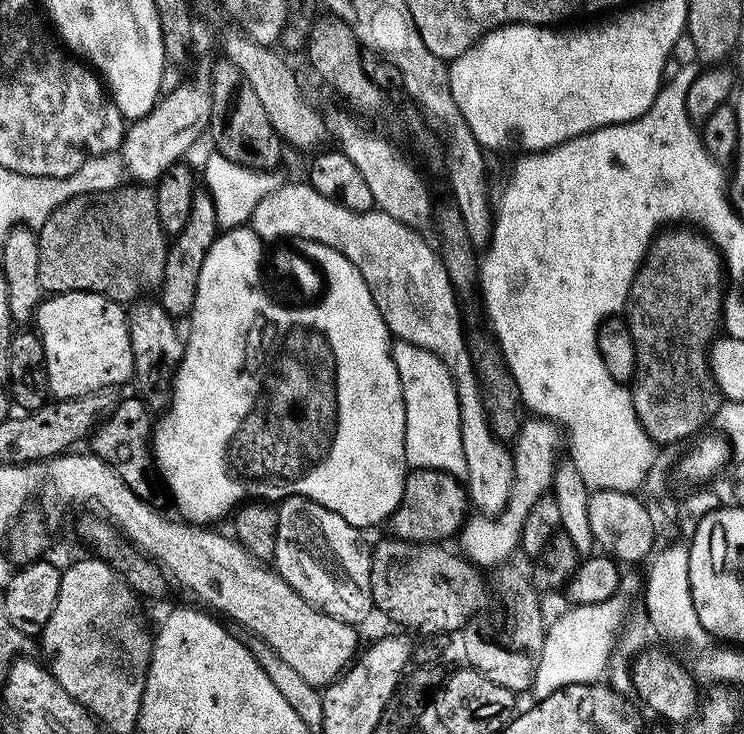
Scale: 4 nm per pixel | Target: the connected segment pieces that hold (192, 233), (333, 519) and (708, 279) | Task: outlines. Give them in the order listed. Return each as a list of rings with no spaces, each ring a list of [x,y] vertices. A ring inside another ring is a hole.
[[[198,190],[190,206],[190,219],[186,221],[186,227],[169,243],[166,270],[158,289],[160,304],[174,318],[187,317],[191,313],[198,294],[198,274],[202,274],[202,262],[206,262],[206,254],[210,254],[210,246],[214,246],[220,231],[211,194],[207,190]]]
[[[291,496],[277,505],[278,533],[275,535],[275,571],[303,600],[331,617],[351,624],[359,624],[370,614],[375,604],[370,590],[370,566],[374,536],[369,529],[354,527],[336,511],[328,510],[320,503],[304,496]]]
[[[668,226],[656,233],[656,238],[652,241],[652,245],[648,247],[648,253],[644,256],[643,262],[640,263],[640,268],[636,271],[634,282],[630,286],[630,294],[628,295],[628,303],[626,305],[626,321],[629,332],[633,336],[634,350],[637,352],[636,375],[630,391],[636,417],[642,426],[642,430],[646,430],[646,434],[658,446],[680,444],[683,440],[686,440],[685,442],[691,441],[693,437],[703,433],[715,421],[716,411],[720,409],[722,397],[718,390],[718,382],[712,373],[712,367],[708,365],[708,349],[711,348],[712,341],[717,339],[718,333],[722,328],[722,313],[726,299],[724,280],[726,281],[724,258],[705,233],[692,226]]]

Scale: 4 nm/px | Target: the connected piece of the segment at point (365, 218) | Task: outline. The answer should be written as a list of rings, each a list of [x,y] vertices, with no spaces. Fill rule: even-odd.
[[[307,182],[301,184],[281,183],[258,206],[254,206],[250,226],[262,238],[282,238],[297,236],[310,238],[314,242],[322,242],[325,250],[331,250],[336,256],[345,258],[362,274],[368,283],[370,294],[386,322],[389,333],[396,340],[405,340],[419,348],[425,348],[448,367],[448,375],[456,382],[458,394],[458,410],[460,411],[460,429],[462,430],[462,454],[466,454],[466,491],[471,507],[485,516],[499,516],[508,506],[514,466],[511,451],[490,430],[490,422],[486,422],[486,410],[482,406],[482,394],[478,386],[478,378],[474,374],[472,359],[468,353],[466,331],[460,325],[460,310],[456,291],[452,289],[450,278],[446,274],[446,266],[439,258],[437,249],[423,240],[417,229],[398,222],[398,218],[390,218],[390,214],[379,210],[370,212],[351,212],[346,206],[338,206],[338,202],[330,202],[330,198],[322,198],[318,190],[314,190]]]

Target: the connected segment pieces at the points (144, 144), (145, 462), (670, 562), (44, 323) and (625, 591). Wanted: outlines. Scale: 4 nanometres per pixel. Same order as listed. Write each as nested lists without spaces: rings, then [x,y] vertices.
[[[200,68],[192,80],[185,79],[178,87],[167,93],[140,120],[127,125],[122,141],[122,155],[127,175],[136,182],[155,182],[168,167],[183,161],[192,143],[209,131],[211,122],[212,73]]]
[[[125,395],[120,403],[100,421],[95,432],[90,437],[91,455],[98,457],[115,470],[118,478],[134,494],[141,498],[147,497],[148,468],[150,472],[150,449],[154,431],[154,416],[147,404],[139,395]]]
[[[683,543],[680,544],[672,544],[662,550],[660,548],[651,557],[648,581],[645,579],[642,584],[642,601],[649,612],[650,622],[657,627],[660,634],[665,637],[673,636],[676,640],[685,640],[696,648],[704,648],[710,643],[710,637],[702,622],[698,622],[698,614],[694,610],[690,590],[690,558],[687,547]]]
[[[58,292],[40,301],[34,328],[44,347],[48,390],[55,399],[78,398],[133,379],[128,314],[118,301],[97,292]]]
[[[628,572],[621,575],[620,591],[606,602],[578,604],[568,607],[545,629],[543,648],[531,693],[536,700],[544,700],[564,686],[599,683],[609,669],[610,658],[615,650],[617,634],[629,615],[628,595],[640,588],[640,578]]]

